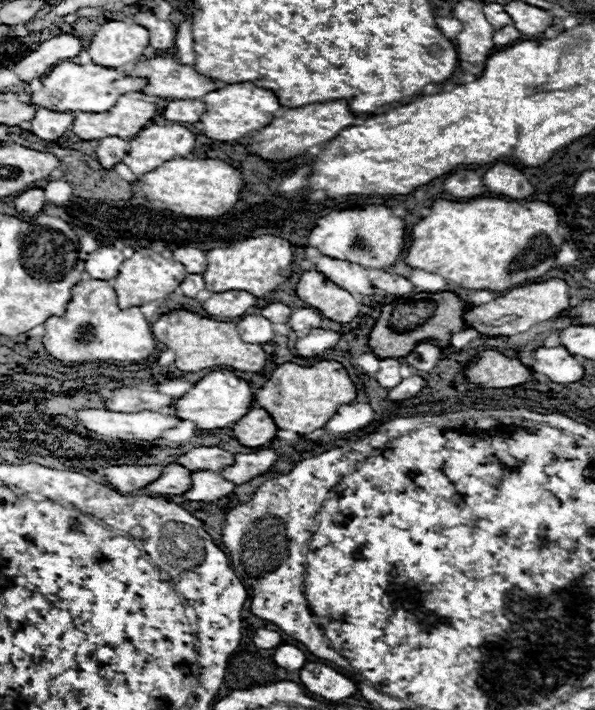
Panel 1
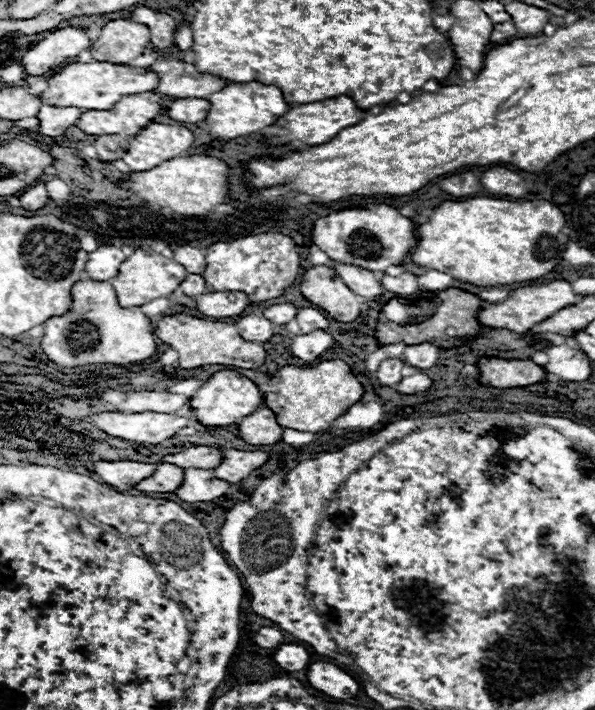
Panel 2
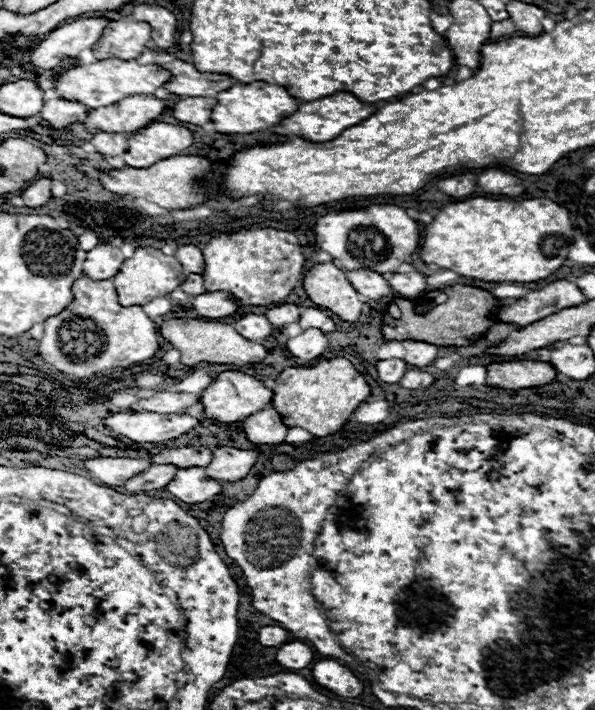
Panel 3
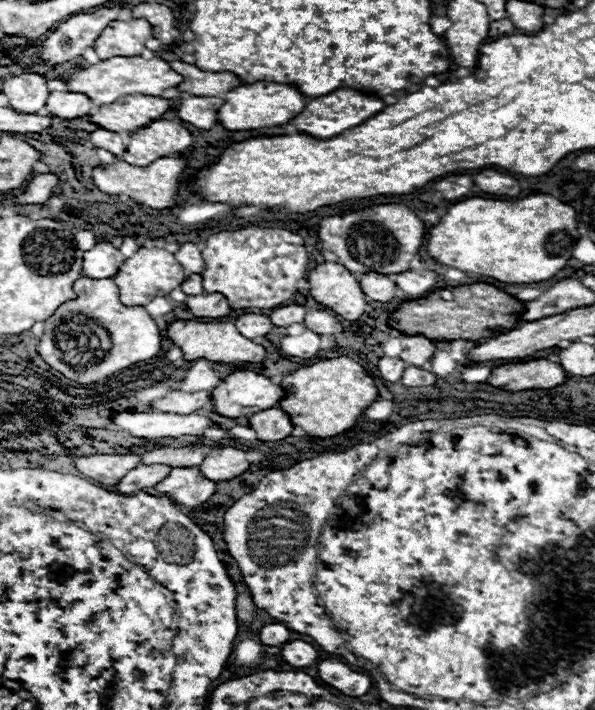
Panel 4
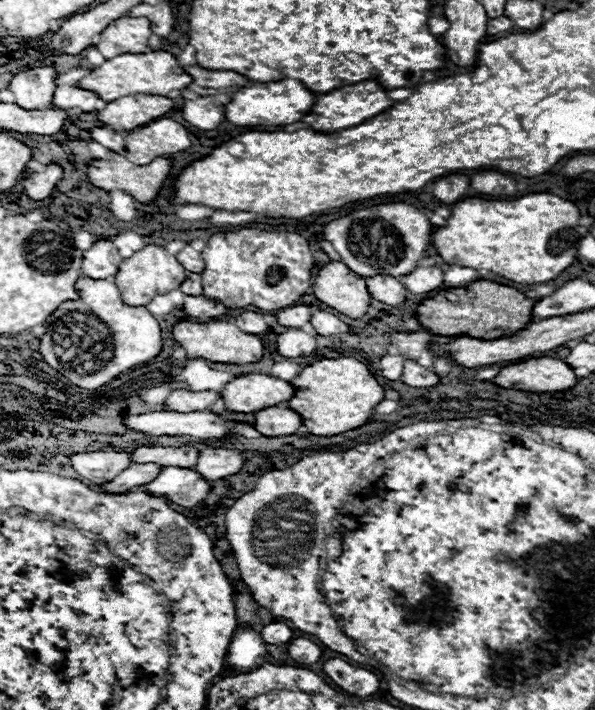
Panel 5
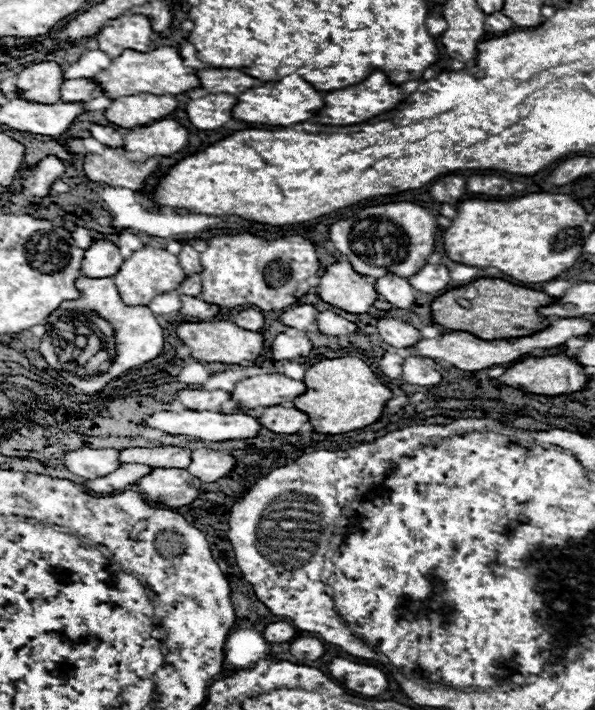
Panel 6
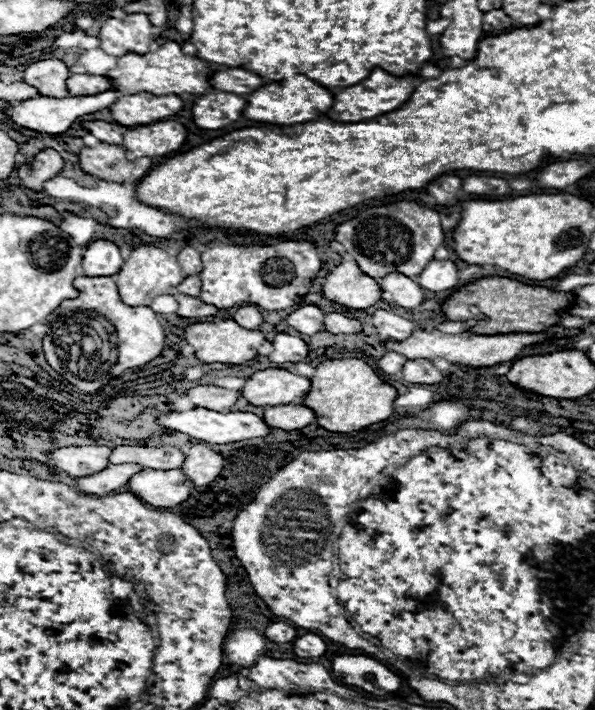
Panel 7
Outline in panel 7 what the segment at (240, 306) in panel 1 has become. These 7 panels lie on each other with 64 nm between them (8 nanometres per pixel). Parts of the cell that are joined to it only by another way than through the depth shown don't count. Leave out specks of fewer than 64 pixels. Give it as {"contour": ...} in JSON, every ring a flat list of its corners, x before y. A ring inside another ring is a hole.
{"contour":[[176,294,176,300,178,300,178,312,176,314,184,316,184,318,206,318,206,316,214,316,218,312,216,306,204,304,198,298,188,298,184,294]]}

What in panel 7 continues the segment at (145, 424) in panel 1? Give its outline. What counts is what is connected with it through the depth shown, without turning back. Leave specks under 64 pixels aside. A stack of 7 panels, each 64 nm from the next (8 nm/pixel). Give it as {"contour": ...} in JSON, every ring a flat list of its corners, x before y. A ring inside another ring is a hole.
{"contour":[[194,408,186,412,166,412,166,414,160,414,156,422,166,430,182,432,182,434,188,434,196,440,210,442,210,444,226,444,226,442,240,442,248,438,262,438,270,430,266,422,252,412,214,412,214,410,204,410,204,408]]}

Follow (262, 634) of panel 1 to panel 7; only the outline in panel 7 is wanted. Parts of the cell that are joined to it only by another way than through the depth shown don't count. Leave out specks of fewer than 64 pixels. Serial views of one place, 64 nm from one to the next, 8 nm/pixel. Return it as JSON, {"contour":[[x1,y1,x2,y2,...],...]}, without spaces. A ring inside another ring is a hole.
{"contour":[[274,622,266,628,264,636,276,644,284,644,284,642,292,642,296,638,296,630,290,624,284,622]]}

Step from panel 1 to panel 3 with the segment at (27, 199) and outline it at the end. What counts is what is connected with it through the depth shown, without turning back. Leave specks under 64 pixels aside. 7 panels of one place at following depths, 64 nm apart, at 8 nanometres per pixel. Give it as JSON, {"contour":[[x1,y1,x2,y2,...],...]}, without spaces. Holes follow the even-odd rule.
{"contour":[[40,178,40,180,32,182,32,184,22,192,24,204,26,204,28,208,44,206,44,204,50,200,50,184,52,184,50,178]]}

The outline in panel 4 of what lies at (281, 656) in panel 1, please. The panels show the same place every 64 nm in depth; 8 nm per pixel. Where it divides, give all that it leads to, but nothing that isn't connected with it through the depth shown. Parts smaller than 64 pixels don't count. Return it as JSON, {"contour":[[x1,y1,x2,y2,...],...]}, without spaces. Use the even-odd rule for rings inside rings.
{"contour":[[294,640,294,642,286,642,282,646,282,652,280,652,282,660,294,668,304,668,304,666,310,666,318,652,314,650,312,644,304,642,304,640]]}

